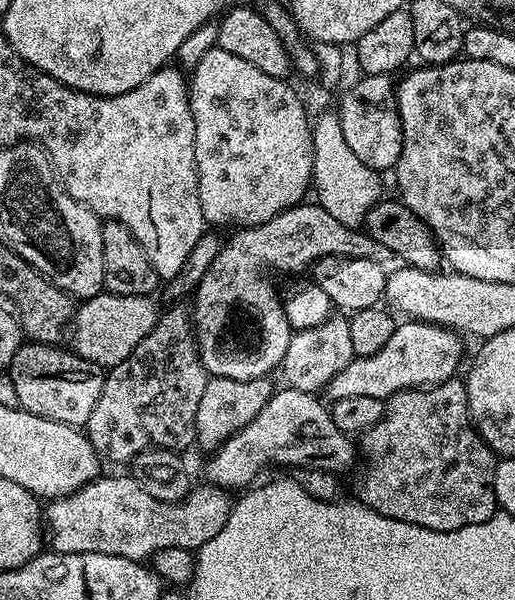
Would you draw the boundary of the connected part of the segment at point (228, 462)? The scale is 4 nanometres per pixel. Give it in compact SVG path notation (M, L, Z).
M277 389L262 412L258 412L246 428L231 434L209 457L212 459L208 462L207 481L211 485L229 492L251 487L257 481L256 473L271 462L329 472L341 472L351 464L356 454L353 439L334 424L331 409L323 406L316 394L283 389Z

